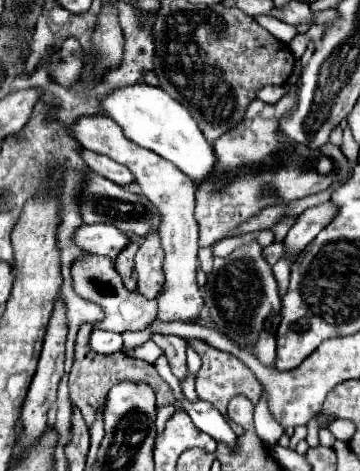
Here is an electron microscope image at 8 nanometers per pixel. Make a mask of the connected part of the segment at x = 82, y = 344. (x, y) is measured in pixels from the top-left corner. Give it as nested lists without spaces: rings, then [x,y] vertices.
[[[88,323],[80,326],[78,336],[76,336],[76,344],[74,344],[74,364],[72,364],[72,370],[70,370],[70,376],[68,376],[70,398],[82,410],[82,416],[84,416],[88,426],[94,424],[94,420],[98,416],[96,412],[102,406],[102,400],[106,398],[108,390],[112,386],[116,386],[116,382],[134,382],[134,384],[144,382],[144,384],[148,384],[154,390],[154,394],[156,394],[156,408],[174,404],[174,392],[160,378],[160,374],[154,370],[154,364],[148,364],[148,362],[136,360],[136,358],[128,358],[124,354],[112,354],[108,358],[108,356],[100,356],[100,354],[90,352],[88,350],[88,342],[93,329],[93,326]]]

